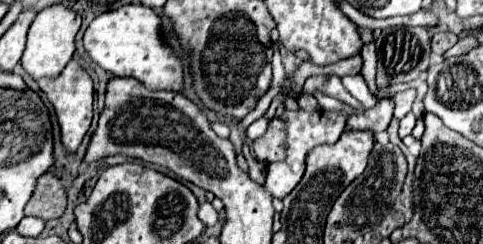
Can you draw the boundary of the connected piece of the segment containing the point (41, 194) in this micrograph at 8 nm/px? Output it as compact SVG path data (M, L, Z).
M44 173L36 181L36 189L24 209L26 217L38 217L42 221L58 219L66 209L66 191L52 173Z

